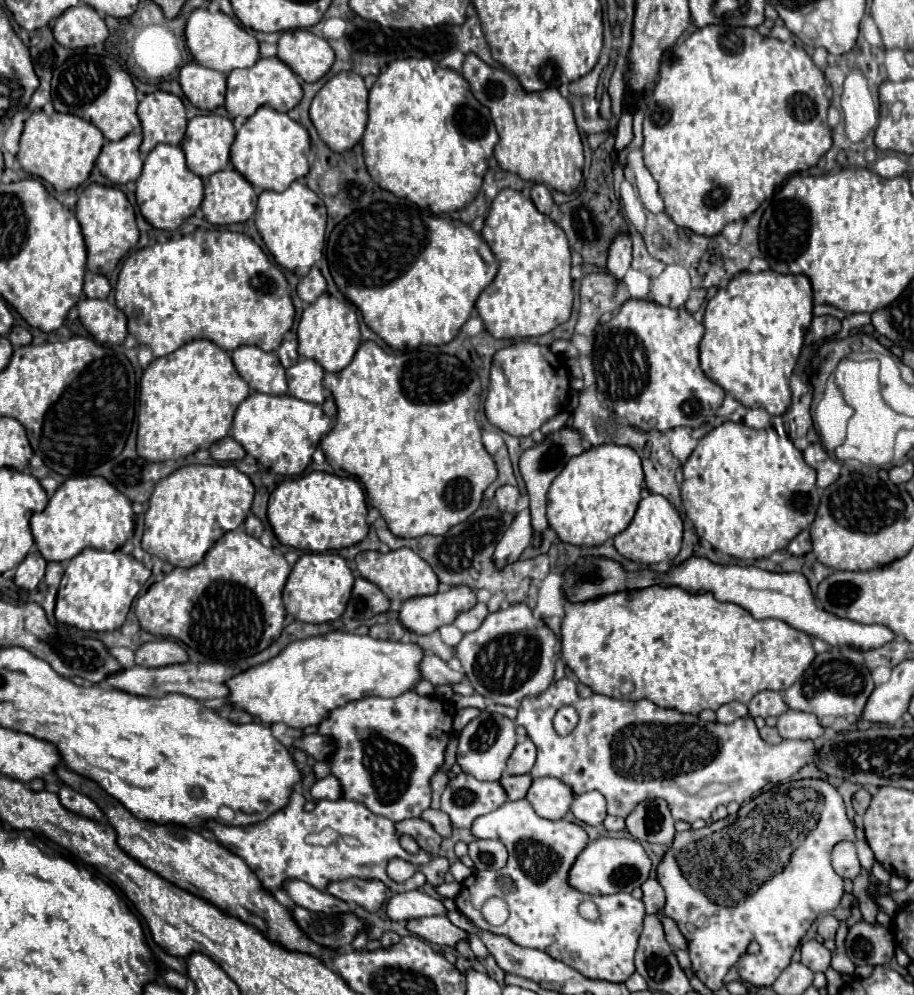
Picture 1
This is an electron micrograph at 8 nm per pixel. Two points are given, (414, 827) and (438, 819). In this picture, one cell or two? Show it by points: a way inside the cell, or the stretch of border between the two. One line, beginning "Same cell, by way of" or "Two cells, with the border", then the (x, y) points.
Two cells, with the border (420, 818), (429, 823), (429, 825), (431, 825), (431, 827), (433, 827), (433, 829), (444, 840)

